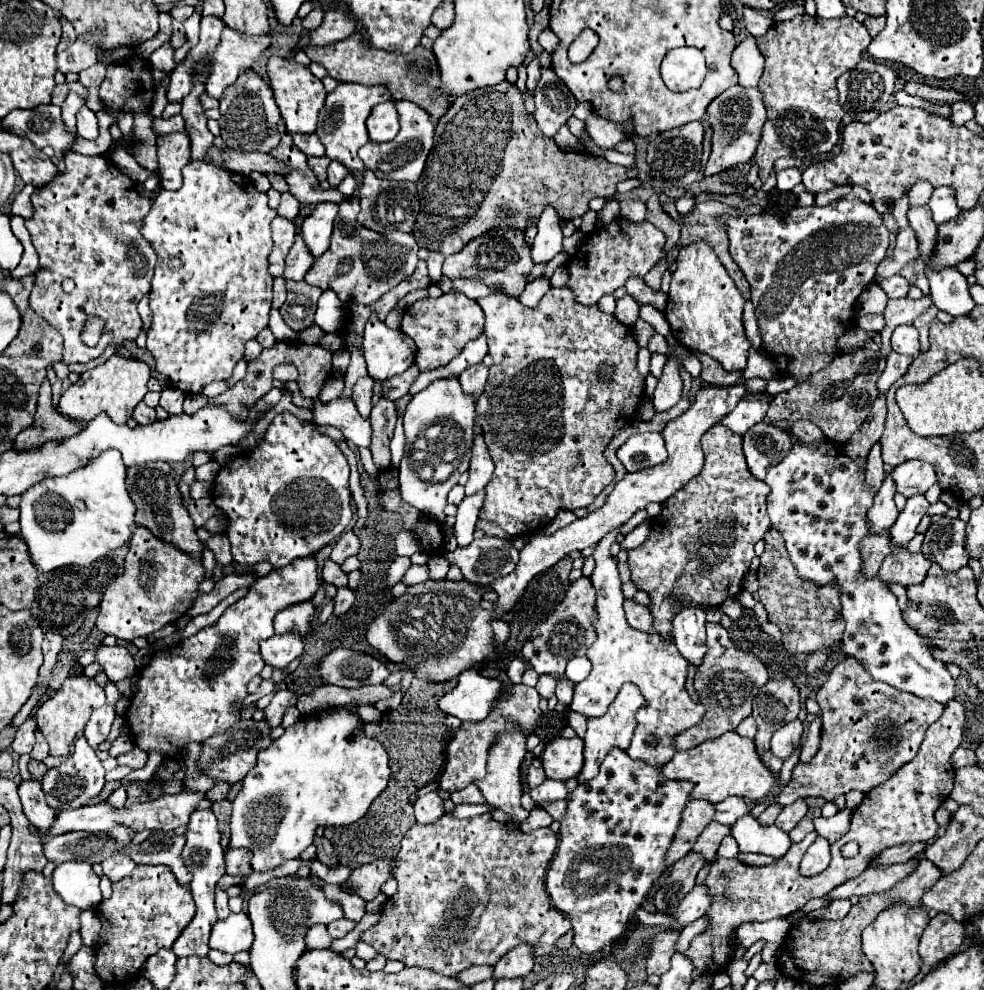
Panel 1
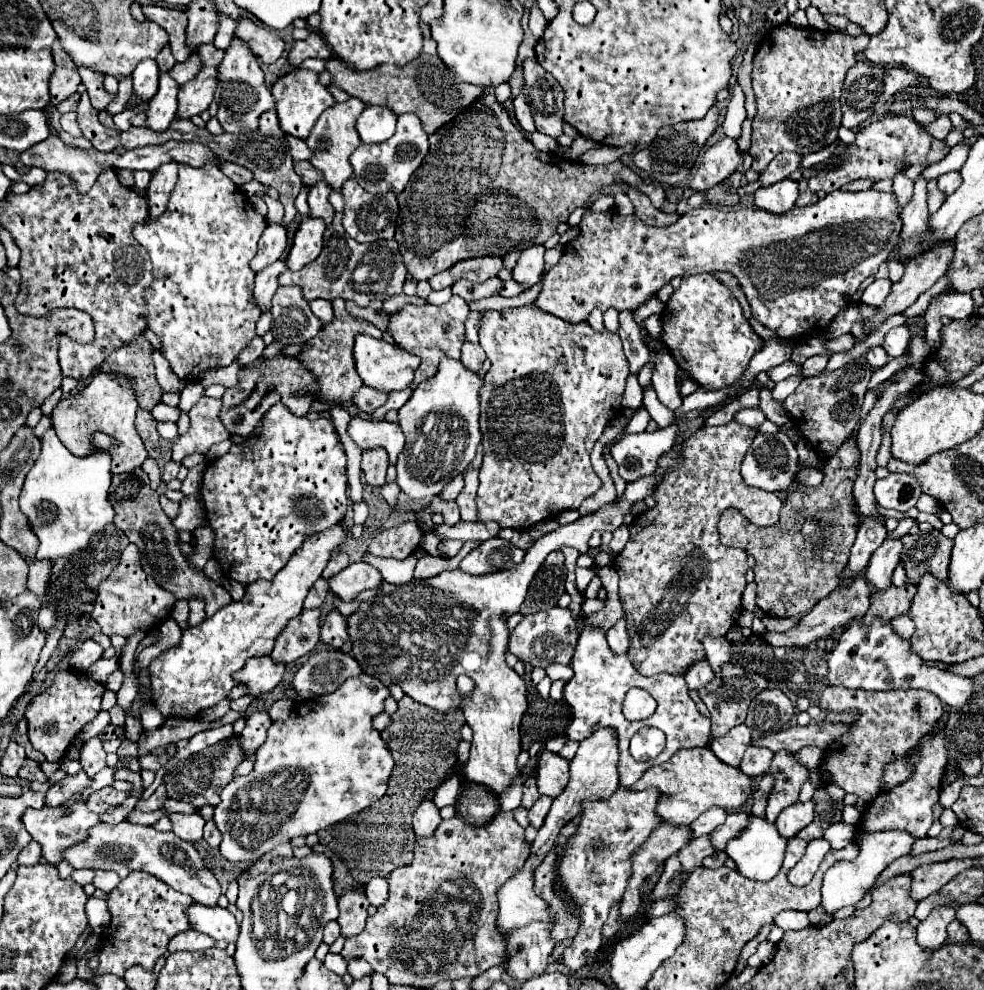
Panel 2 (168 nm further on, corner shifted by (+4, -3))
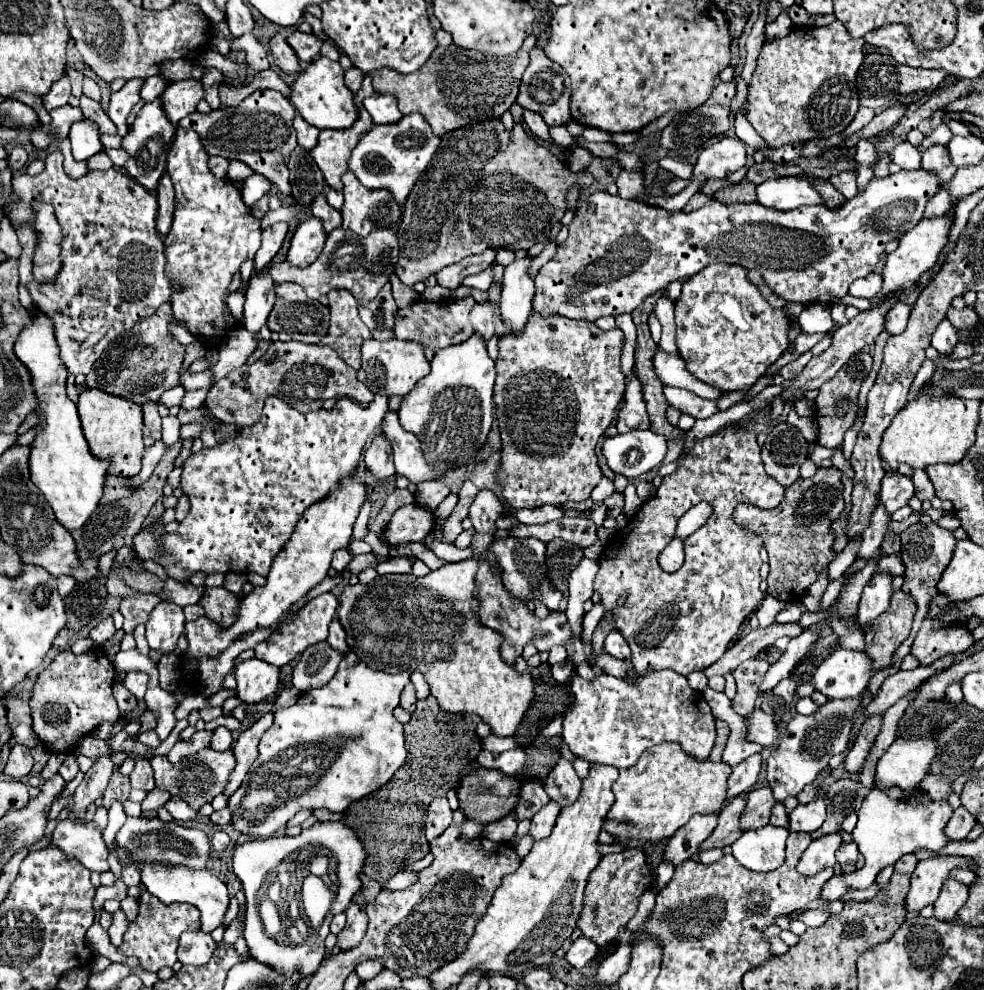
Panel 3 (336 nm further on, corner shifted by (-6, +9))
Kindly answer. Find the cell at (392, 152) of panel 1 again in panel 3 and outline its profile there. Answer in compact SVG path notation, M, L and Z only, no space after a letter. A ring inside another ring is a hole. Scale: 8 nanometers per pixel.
M420 113L404 115L398 123L390 125L374 125L356 145L350 157L350 171L356 173L362 185L370 189L388 189L394 193L396 201L404 205L412 185L420 177L420 173L428 167L432 155L438 149L440 137L428 127L428 121Z

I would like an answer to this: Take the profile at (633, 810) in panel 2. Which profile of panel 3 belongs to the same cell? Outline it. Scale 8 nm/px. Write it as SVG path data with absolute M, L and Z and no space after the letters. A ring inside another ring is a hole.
M580 935L572 945L570 949L566 951L566 961L576 967L576 969L582 969L598 951L598 945L594 941L588 941L588 937Z

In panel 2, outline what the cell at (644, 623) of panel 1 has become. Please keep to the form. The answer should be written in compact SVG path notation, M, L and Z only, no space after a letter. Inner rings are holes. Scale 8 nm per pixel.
M620 619L608 633L606 633L606 641L610 645L610 649L616 653L616 655L622 655L628 651L628 631L626 631L626 621Z

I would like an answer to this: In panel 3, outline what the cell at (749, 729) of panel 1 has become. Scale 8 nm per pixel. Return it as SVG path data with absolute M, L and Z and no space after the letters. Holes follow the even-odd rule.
M706 687L702 691L704 699L712 705L712 711L714 711L714 717L716 719L724 719L730 727L730 735L728 735L728 741L726 741L726 747L724 747L724 757L722 761L726 761L728 765L738 765L740 761L744 761L746 757L762 751L762 747L758 743L752 743L748 741L748 719L734 713L730 705L724 705L722 701L722 691L714 691L712 687Z

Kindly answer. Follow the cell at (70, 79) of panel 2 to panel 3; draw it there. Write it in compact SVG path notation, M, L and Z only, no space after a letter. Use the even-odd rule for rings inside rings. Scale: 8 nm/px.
M64 73L58 81L54 81L50 87L50 93L44 95L42 99L44 99L46 109L56 109L60 105L66 105L70 99L70 77L68 77L68 73Z

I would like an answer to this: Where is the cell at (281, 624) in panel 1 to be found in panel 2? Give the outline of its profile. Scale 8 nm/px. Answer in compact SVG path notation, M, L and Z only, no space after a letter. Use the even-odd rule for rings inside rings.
M320 609L302 611L298 617L282 629L276 639L276 647L270 653L276 663L294 663L296 659L308 655L320 639Z

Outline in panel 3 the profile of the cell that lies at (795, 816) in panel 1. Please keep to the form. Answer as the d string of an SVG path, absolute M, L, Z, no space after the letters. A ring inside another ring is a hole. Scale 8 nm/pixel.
M832 775L824 779L818 787L816 797L806 803L806 805L798 805L796 809L790 811L790 831L806 831L812 833L816 831L824 819L826 819L826 803L824 803L824 791L828 789L832 783L836 782L836 778Z

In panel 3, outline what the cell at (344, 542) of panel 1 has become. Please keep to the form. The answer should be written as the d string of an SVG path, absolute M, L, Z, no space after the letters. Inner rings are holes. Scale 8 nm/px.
M340 549L340 551L336 551L334 553L334 557L332 557L332 567L340 573L340 571L344 571L346 567L348 567L348 563L350 563L350 553L348 553L348 549Z

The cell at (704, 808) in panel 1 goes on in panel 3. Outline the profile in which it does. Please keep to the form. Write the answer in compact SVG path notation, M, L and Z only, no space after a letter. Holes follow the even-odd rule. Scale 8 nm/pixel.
M628 847L622 853L612 853L600 859L598 867L590 873L586 895L584 895L584 909L578 919L578 927L582 935L590 937L598 945L606 945L608 941L616 939L618 931L626 927L626 923L638 911L638 901L646 889L652 885L652 875L648 873L646 855L640 847Z

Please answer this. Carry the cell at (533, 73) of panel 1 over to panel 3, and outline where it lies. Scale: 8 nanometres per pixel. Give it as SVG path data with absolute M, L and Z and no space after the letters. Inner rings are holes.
M524 109L524 121L526 125L530 127L530 131L534 135L538 135L540 139L546 139L546 141L552 141L550 135L548 135L548 125L544 123L544 119L540 117L540 113L536 111L530 111L530 109Z

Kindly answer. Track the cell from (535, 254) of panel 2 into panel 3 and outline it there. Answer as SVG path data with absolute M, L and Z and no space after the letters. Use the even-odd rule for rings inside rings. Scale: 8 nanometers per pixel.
M526 255L522 259L516 259L510 263L502 277L502 319L508 329L518 331L522 329L524 321L532 313L532 297L536 293L534 279L528 273L528 267L532 265L534 257Z

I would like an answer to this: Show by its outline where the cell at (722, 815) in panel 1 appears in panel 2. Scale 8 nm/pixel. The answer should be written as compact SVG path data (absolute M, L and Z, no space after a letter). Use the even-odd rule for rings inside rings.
M710 809L706 813L702 813L692 825L690 825L690 831L692 831L692 839L700 837L700 835L708 835L712 833L718 825L722 825L722 821L726 819L726 811L724 809Z

